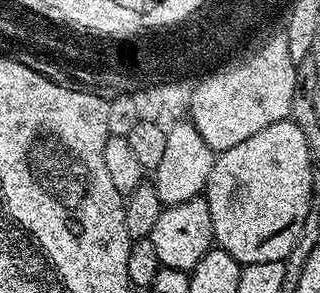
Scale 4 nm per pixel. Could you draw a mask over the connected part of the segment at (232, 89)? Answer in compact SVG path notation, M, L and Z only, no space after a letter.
M271 39L264 49L265 52L250 61L246 68L206 80L194 96L194 105L188 109L189 123L196 126L200 138L204 138L216 154L290 115L294 93L298 91L296 61L288 54L285 39Z

